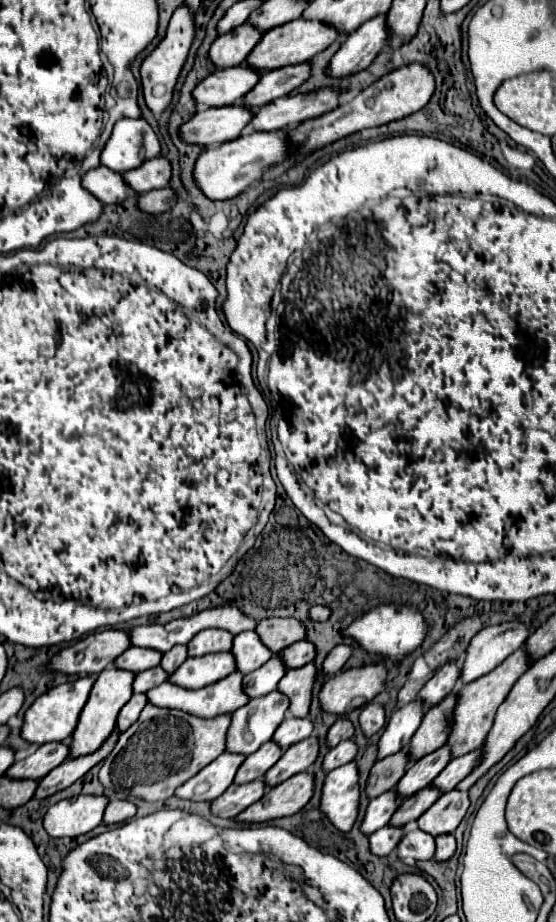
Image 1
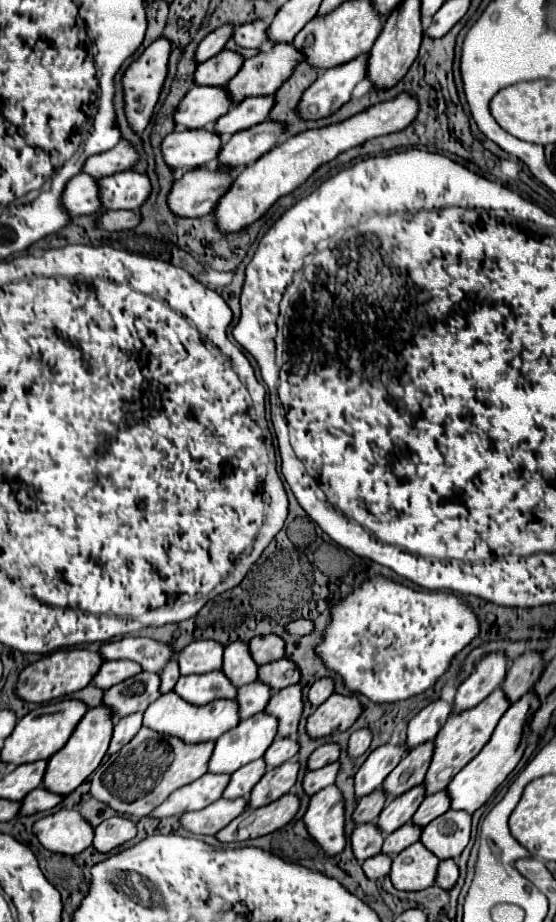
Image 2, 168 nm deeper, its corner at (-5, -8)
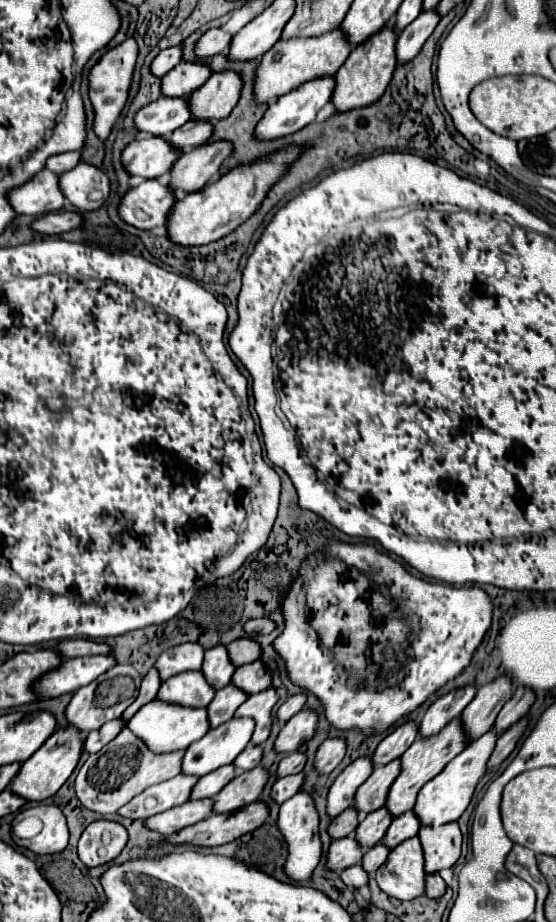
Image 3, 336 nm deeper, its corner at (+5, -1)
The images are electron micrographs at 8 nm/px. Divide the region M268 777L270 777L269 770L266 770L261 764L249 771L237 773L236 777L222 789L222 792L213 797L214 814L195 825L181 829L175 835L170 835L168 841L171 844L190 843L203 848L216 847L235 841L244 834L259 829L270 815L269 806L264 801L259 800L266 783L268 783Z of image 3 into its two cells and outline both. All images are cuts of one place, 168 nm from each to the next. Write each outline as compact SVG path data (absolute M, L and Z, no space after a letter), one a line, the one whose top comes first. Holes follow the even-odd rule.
M261 764L236 777L214 798L214 813L230 813L258 801L268 783L269 770Z
M254 801L234 812L214 813L207 819L170 835L168 841L171 844L190 843L203 848L225 845L262 827L269 815L269 806L264 801Z

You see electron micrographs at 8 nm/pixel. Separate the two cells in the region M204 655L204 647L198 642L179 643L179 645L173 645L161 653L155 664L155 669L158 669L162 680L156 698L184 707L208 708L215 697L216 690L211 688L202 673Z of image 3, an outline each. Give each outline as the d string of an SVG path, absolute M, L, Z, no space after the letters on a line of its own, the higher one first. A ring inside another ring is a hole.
M185 642L169 647L156 660L160 679L166 680L178 673L201 670L205 650L198 642Z
M202 670L178 673L162 680L156 698L158 700L191 708L208 708L215 697L216 690L211 688Z

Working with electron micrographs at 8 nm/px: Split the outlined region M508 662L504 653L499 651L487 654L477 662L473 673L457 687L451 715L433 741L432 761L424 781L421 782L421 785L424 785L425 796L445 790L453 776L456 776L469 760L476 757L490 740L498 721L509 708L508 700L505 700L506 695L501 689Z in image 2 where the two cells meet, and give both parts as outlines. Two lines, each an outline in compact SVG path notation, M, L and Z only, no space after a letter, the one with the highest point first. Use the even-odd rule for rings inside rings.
M499 651L487 654L477 662L473 673L457 687L451 715L458 715L488 698L501 687L509 660Z
M498 687L488 698L477 704L475 708L448 717L444 726L440 728L440 732L434 738L432 761L424 781L421 782L421 785L424 785L425 796L445 790L453 776L456 776L456 773L464 768L469 760L472 760L473 757L477 756L477 753L480 753L482 748L485 748L498 725L498 721L509 708L508 700L505 700L505 698L506 695L502 692L501 687Z

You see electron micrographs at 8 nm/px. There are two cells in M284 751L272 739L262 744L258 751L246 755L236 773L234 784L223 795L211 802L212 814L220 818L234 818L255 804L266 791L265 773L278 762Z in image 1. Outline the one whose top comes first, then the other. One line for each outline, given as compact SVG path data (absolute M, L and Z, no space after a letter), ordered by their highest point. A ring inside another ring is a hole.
M273 739L262 744L258 751L246 755L236 773L234 783L243 785L255 780L264 780L265 773L278 762L279 757L283 754L283 749L280 749Z
M255 780L243 785L231 784L223 795L211 802L212 814L220 818L236 819L240 812L255 804L268 789L264 780Z

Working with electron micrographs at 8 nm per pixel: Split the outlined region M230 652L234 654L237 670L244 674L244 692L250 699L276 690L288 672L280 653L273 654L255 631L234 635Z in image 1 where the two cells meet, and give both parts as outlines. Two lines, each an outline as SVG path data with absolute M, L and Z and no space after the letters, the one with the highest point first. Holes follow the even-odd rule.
M255 631L234 635L230 652L234 654L237 670L244 675L258 670L273 656L273 652L261 642Z
M280 653L273 654L261 668L244 675L244 692L250 696L250 699L267 695L272 690L277 689L277 685L286 672L288 669L280 657Z

